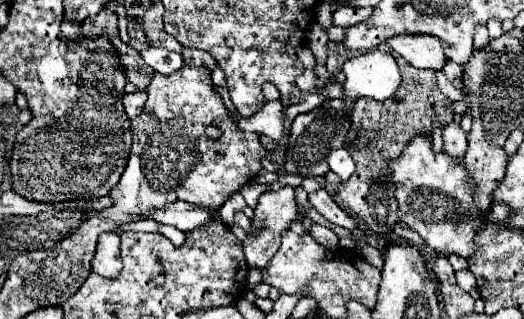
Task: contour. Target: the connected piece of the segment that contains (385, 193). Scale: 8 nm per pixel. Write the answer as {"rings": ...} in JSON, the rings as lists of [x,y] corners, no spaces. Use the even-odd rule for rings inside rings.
{"rings":[[[381,43],[379,49],[395,57],[403,75],[403,83],[389,101],[373,101],[369,97],[357,99],[351,115],[353,125],[345,139],[345,149],[353,157],[357,169],[349,177],[349,181],[339,187],[337,193],[341,201],[367,223],[369,229],[373,229],[375,233],[389,233],[391,227],[397,223],[397,199],[393,189],[395,183],[391,181],[391,163],[403,153],[407,141],[413,135],[431,133],[433,117],[439,119],[441,127],[453,121],[453,101],[449,101],[439,91],[433,69],[417,69],[409,65],[401,55],[395,55],[395,51],[387,43]]]}

